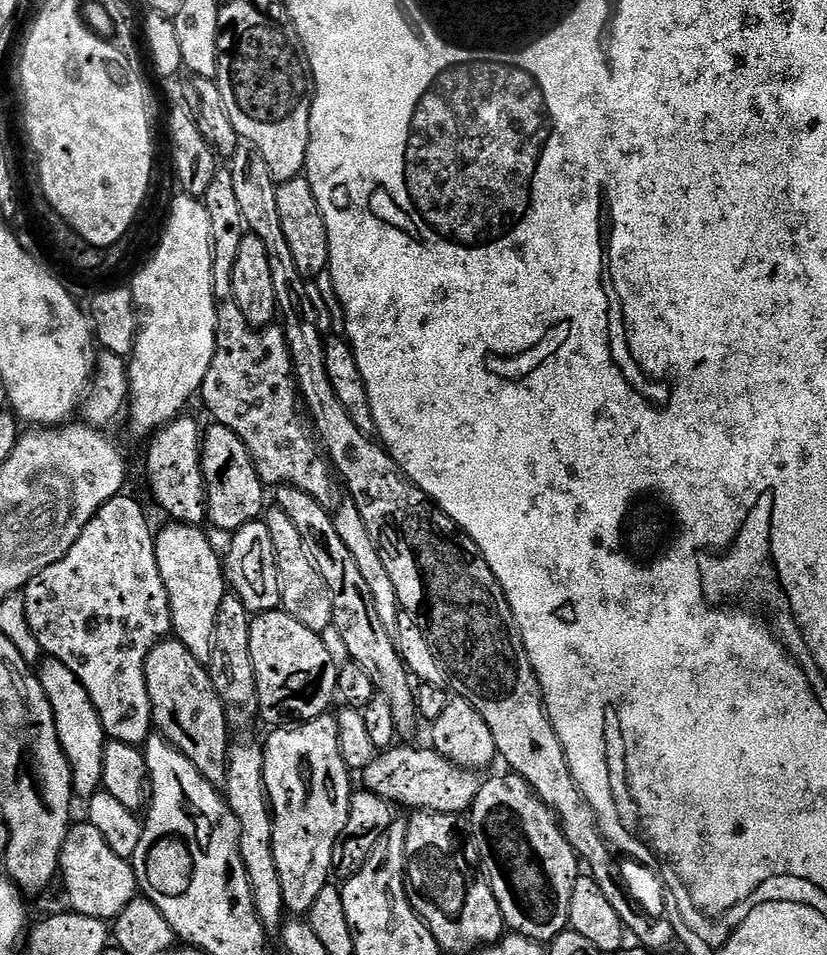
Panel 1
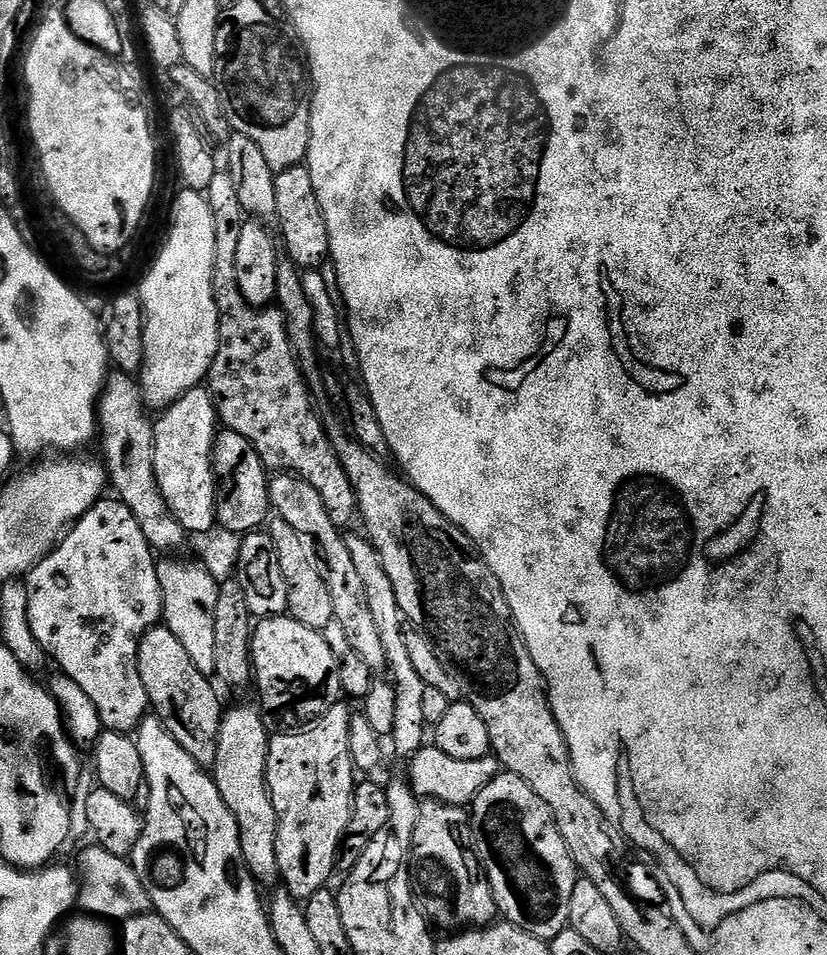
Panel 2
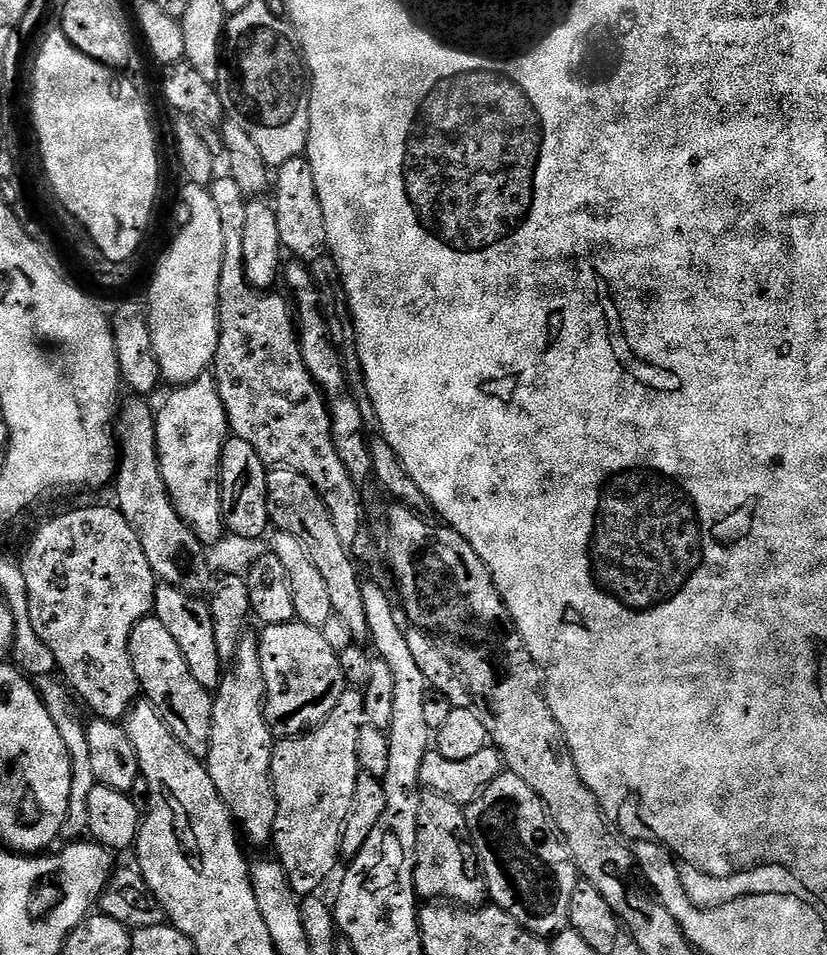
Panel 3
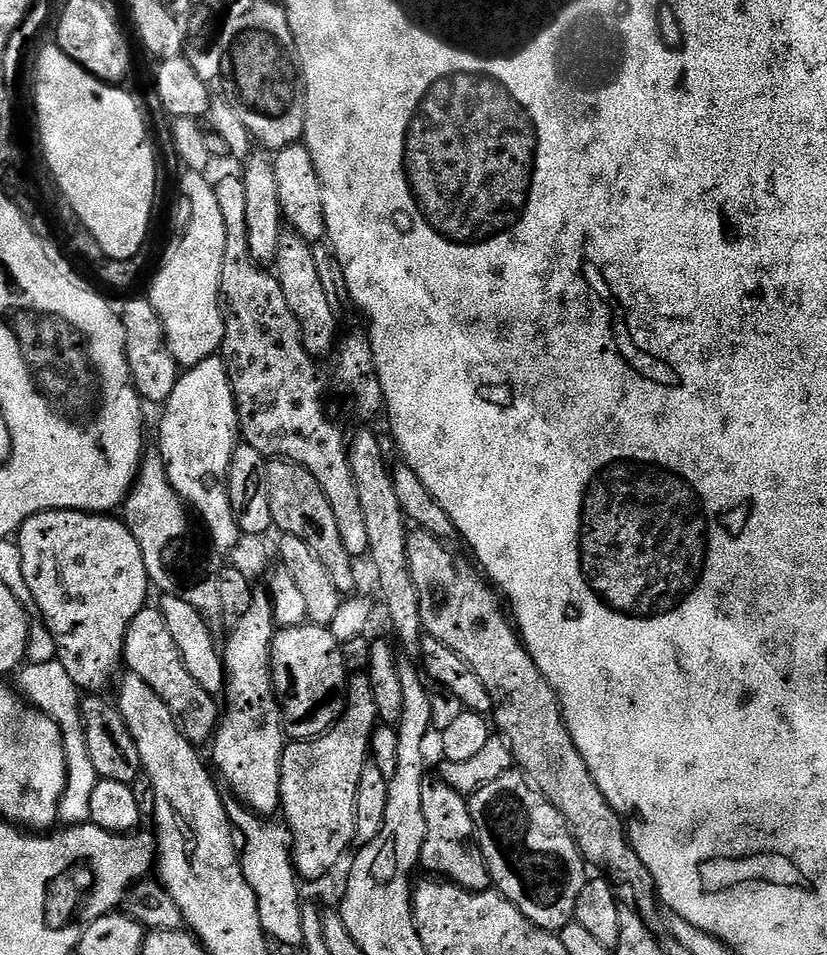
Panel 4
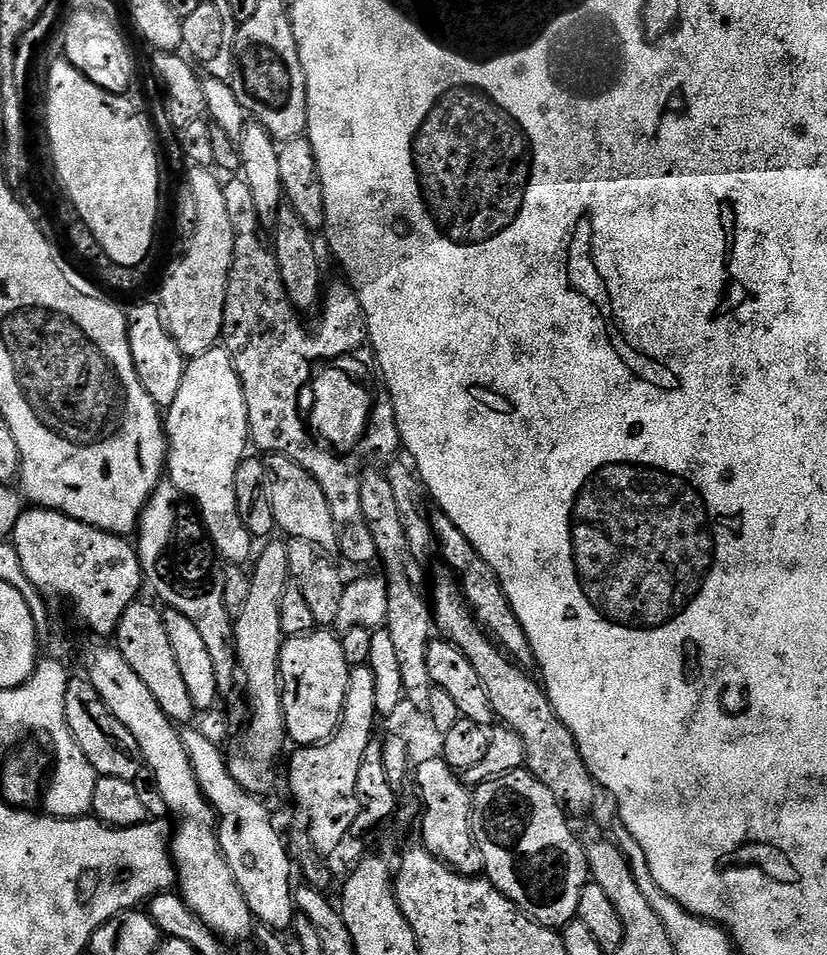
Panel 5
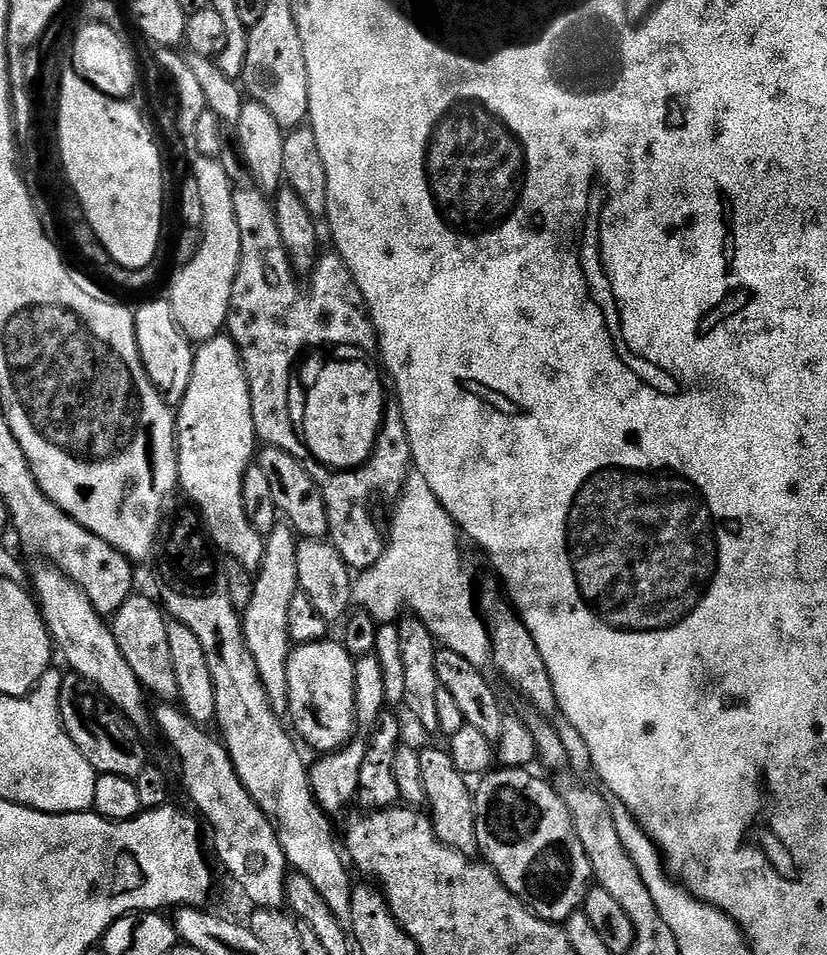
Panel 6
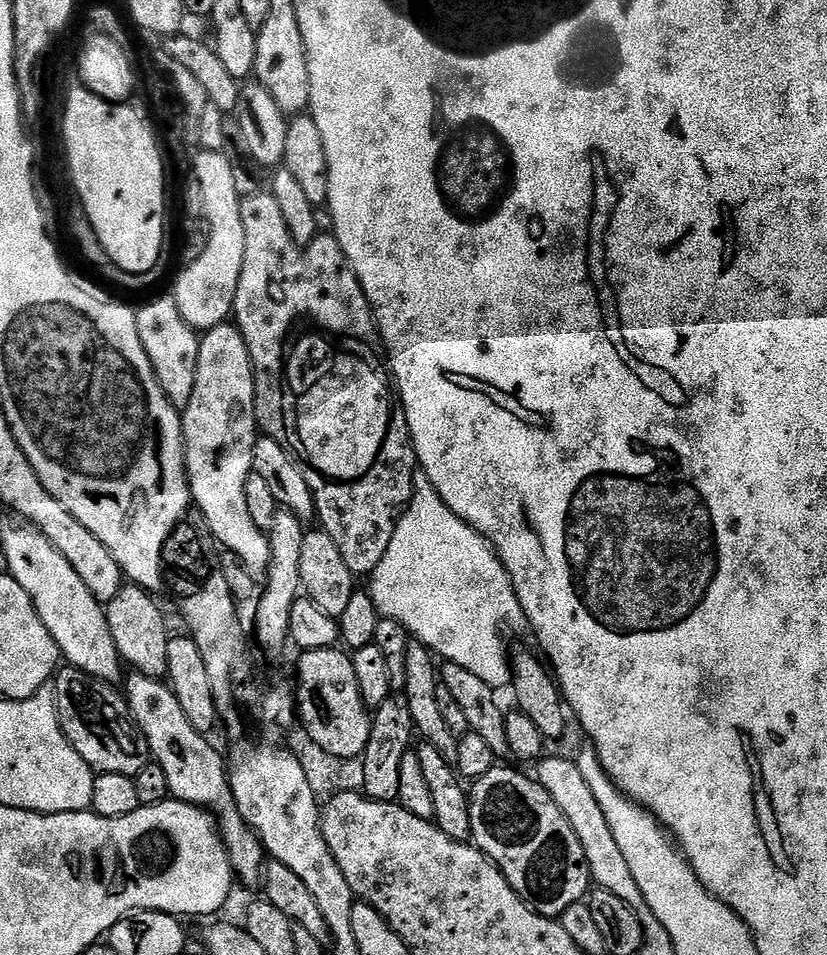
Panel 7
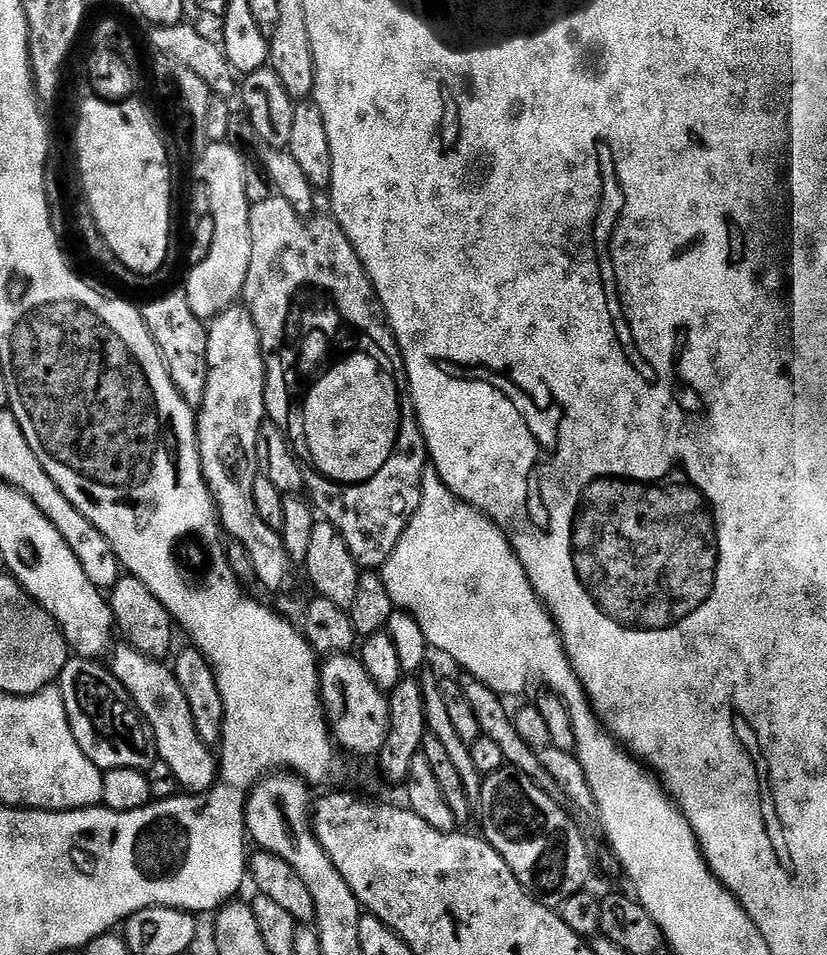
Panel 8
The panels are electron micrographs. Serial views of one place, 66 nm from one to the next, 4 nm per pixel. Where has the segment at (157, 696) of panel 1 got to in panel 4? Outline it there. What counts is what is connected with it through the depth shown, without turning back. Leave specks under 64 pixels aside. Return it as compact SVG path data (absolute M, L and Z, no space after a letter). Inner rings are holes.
M144 607L136 615L134 622L130 622L130 630L126 634L126 642L124 643L123 663L128 672L138 674L138 678L142 678L142 682L146 682L146 686L150 686L150 690L154 690L154 694L158 694L158 698L162 698L162 702L166 702L166 706L172 711L172 717L180 725L185 738L191 744L203 746L204 743L207 745L213 739L218 721L222 716L218 704L216 708L217 697L206 694L206 690L202 690L202 686L198 686L198 682L194 682L190 670L186 670L186 666L182 662L182 654L178 654L178 646L174 646L174 637L170 635L170 626L166 626L166 618L160 613L159 607Z

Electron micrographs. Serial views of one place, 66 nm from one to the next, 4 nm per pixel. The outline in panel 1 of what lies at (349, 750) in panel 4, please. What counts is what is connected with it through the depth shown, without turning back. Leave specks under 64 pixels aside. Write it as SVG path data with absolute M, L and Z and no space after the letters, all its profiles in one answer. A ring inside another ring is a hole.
M325 714L314 718L313 720L303 721L295 726L280 726L268 736L268 741L263 741L264 750L264 789L268 791L268 802L272 809L272 829L274 830L274 866L278 866L278 878L282 878L282 898L284 899L284 907L292 914L307 914L314 906L314 898L318 898L318 894L330 882L332 876L332 855L334 854L334 846L338 842L338 838L342 834L342 830L346 826L346 818L350 814L350 802L354 785L348 775L350 769L348 764L342 758L340 753L340 739L338 738L338 722L335 715Z

